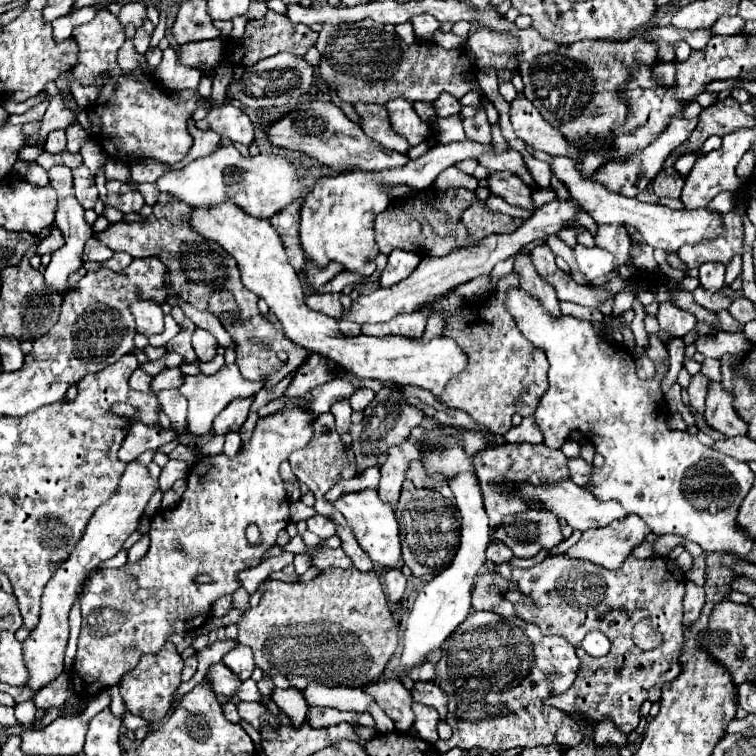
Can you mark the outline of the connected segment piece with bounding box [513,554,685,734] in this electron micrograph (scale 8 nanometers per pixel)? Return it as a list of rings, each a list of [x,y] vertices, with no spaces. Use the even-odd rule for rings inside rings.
[[[557,554],[553,558],[545,558],[541,564],[535,564],[529,570],[515,568],[513,580],[519,584],[521,592],[529,594],[539,604],[539,608],[515,604],[517,616],[527,622],[535,622],[543,634],[565,636],[575,646],[581,660],[573,686],[565,694],[551,696],[545,704],[593,722],[611,720],[623,734],[633,732],[639,724],[639,708],[647,700],[649,688],[659,682],[673,682],[681,672],[679,656],[685,642],[685,572],[669,558],[627,558],[623,568],[611,572],[591,566],[589,562],[583,564],[581,560],[569,560],[565,554]],[[585,570],[589,570],[587,578],[583,576]],[[641,620],[649,620],[651,628],[663,634],[663,644],[659,648],[641,650],[633,642],[633,626]],[[593,630],[603,632],[611,642],[609,654],[601,658],[593,658],[581,648],[583,638]]]

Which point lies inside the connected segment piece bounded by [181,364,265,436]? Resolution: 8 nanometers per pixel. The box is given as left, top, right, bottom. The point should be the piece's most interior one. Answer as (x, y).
(207, 395)

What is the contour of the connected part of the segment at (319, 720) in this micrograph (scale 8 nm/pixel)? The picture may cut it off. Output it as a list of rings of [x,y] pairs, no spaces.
[[[312,707],[308,709],[305,722],[314,728],[326,727],[341,721],[357,722],[363,726],[375,726],[371,714],[368,712],[339,711],[328,707]]]

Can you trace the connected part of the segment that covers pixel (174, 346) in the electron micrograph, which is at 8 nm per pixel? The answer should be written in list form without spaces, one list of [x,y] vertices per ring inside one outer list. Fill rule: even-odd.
[[[173,306],[171,316],[177,320],[177,324],[183,326],[183,330],[181,330],[181,334],[177,334],[177,338],[171,340],[165,348],[167,348],[169,352],[177,352],[177,354],[181,354],[181,356],[185,358],[183,362],[185,362],[185,364],[191,364],[191,362],[197,360],[197,354],[193,352],[191,342],[189,342],[193,330],[195,330],[195,324],[193,324],[193,322],[191,322],[183,312],[181,312],[181,308],[177,308],[177,306]]]

